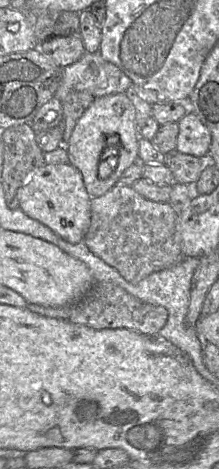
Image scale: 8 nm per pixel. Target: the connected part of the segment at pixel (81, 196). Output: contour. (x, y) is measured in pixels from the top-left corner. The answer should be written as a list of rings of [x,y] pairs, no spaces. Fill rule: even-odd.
[[[70,163],[45,164],[35,169],[18,189],[19,208],[30,218],[44,224],[65,241],[83,241],[91,221],[91,197],[80,171]]]

